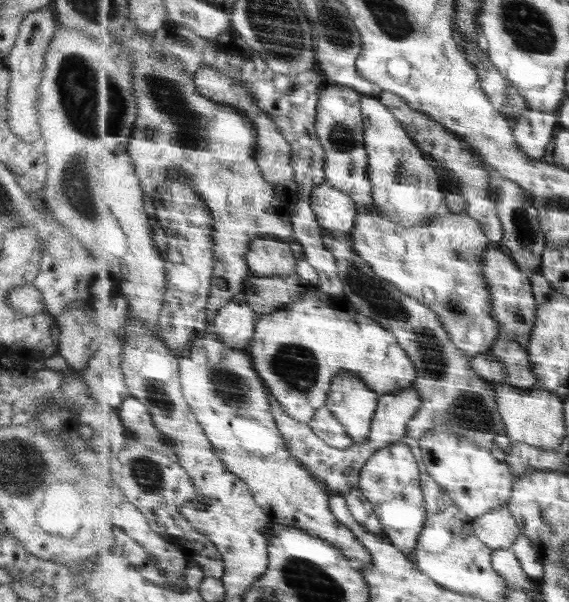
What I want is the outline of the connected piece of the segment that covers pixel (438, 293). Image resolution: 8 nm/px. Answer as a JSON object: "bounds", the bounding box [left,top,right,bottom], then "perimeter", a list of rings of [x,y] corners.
{"bounds":[351,210,503,358],"perimeter":[[[375,210],[359,216],[351,244],[361,257],[373,265],[373,271],[379,276],[438,312],[455,344],[471,358],[475,358],[491,350],[503,332],[501,321],[493,315],[491,285],[484,271],[485,254],[491,242],[484,225],[467,213],[457,215],[445,210],[428,224],[409,228]]]}

